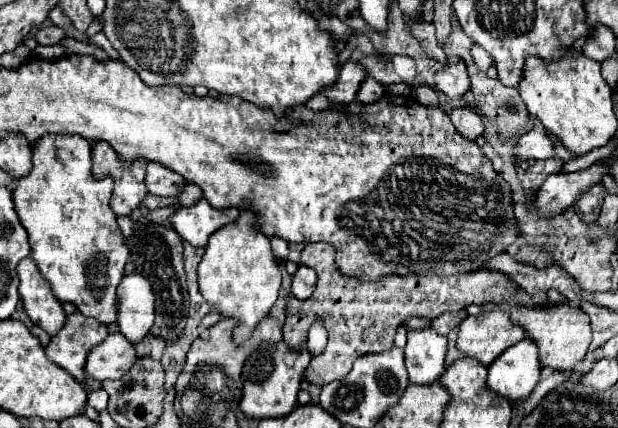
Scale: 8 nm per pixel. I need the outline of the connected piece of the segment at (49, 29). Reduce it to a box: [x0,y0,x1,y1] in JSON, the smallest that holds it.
[34,26,64,46]

